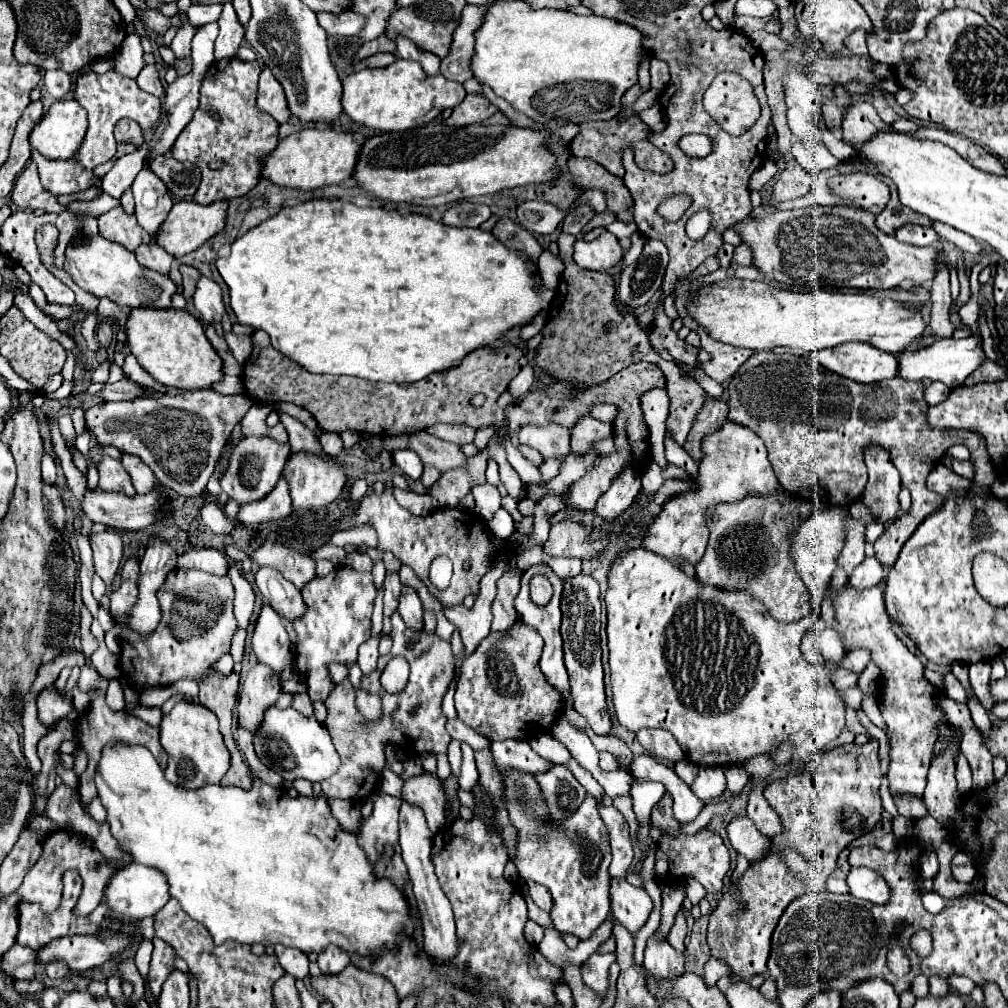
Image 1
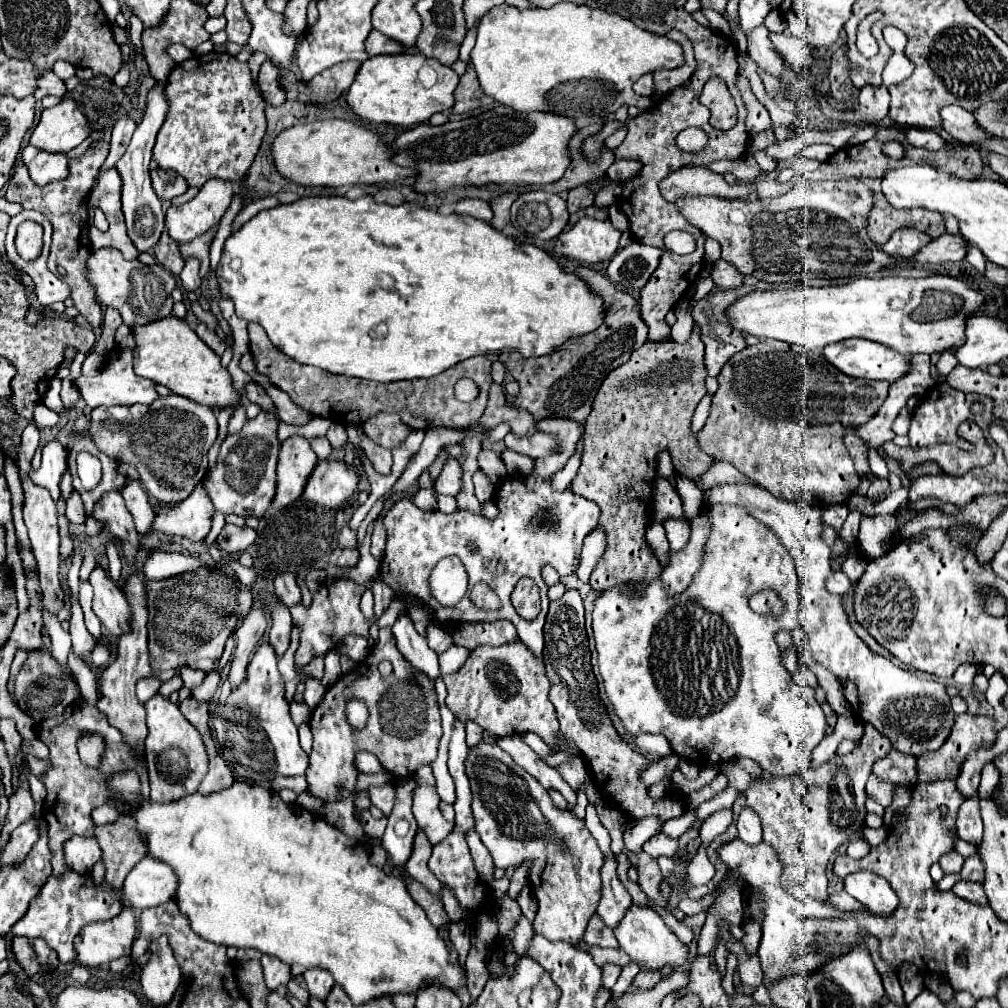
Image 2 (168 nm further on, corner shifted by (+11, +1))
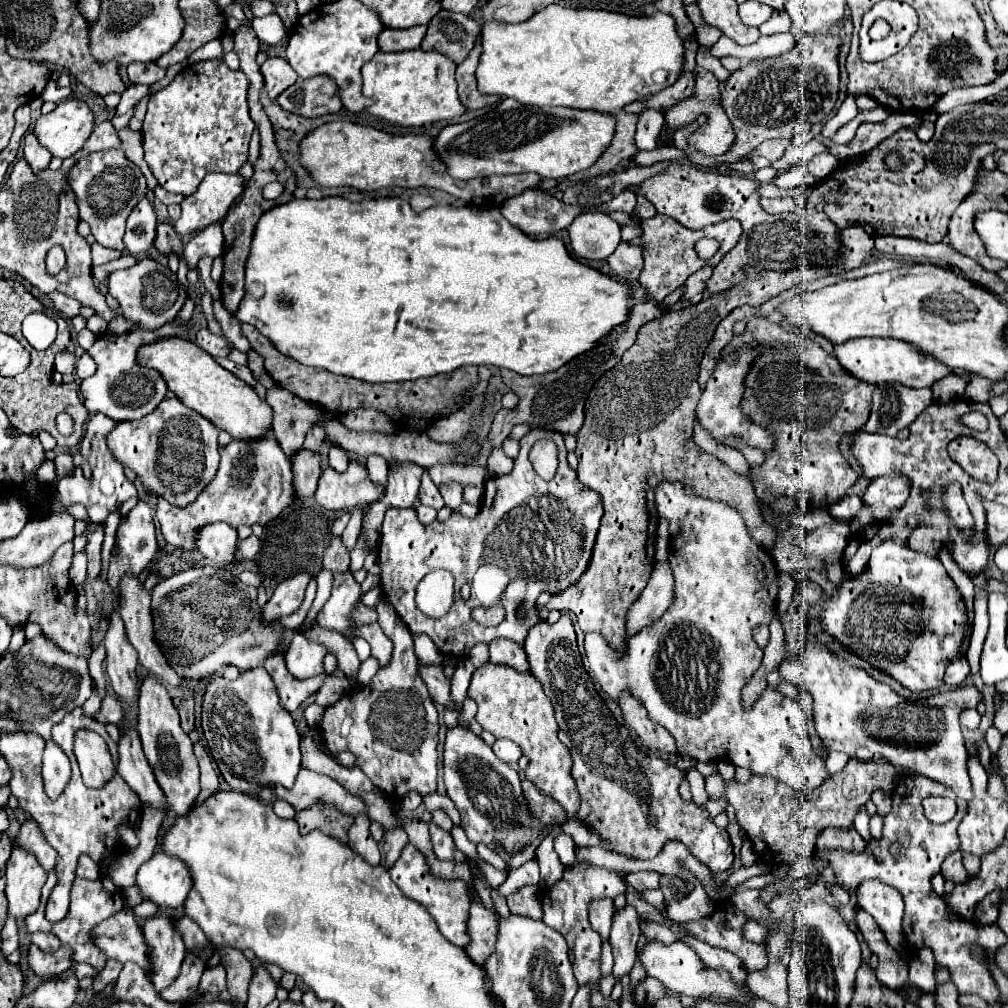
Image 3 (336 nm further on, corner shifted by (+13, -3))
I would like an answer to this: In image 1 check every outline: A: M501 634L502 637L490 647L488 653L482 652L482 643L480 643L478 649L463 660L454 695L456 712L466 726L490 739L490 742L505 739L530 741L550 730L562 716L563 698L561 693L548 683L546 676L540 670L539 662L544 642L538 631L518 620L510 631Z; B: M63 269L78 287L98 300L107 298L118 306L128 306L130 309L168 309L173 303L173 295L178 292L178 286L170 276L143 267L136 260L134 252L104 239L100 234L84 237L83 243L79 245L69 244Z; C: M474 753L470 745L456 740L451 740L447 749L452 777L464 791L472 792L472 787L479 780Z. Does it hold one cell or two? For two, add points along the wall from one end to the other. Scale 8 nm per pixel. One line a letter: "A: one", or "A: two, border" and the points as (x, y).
A: one
B: one
C: two, border (461, 744), (460, 750), (462, 755), (458, 782)

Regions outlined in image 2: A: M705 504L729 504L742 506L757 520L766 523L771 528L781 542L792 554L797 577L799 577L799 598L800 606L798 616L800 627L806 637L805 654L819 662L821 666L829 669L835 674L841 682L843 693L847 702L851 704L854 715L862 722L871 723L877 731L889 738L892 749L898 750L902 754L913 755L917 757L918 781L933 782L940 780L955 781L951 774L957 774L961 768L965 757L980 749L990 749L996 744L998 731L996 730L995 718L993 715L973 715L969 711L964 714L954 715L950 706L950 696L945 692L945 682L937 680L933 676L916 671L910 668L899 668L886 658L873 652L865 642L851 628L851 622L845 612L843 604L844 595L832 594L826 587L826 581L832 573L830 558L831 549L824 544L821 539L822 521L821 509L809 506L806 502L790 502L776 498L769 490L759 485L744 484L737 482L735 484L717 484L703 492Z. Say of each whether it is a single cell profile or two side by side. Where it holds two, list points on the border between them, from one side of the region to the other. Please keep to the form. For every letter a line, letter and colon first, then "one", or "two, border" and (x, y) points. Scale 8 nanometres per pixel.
A: two, border (955, 716), (950, 732), (942, 744), (936, 749), (924, 751), (918, 757)

